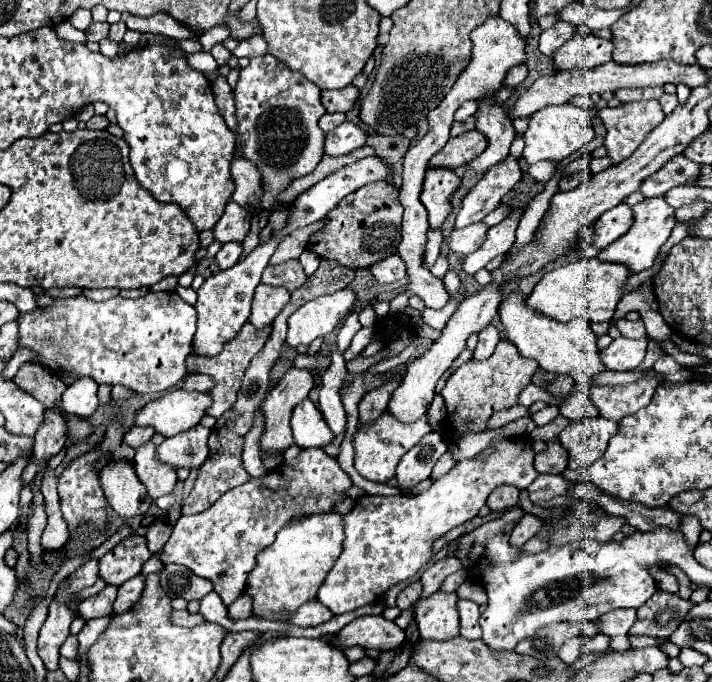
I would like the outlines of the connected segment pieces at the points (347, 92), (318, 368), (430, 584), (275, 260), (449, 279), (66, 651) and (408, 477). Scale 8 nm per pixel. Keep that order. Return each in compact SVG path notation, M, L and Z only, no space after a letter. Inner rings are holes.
M355 86L321 92L321 102L327 112L349 112L357 98L359 98L359 90Z
M297 354L297 358L295 358L295 362L293 362L297 368L313 368L313 372L317 374L317 376L321 376L323 374L323 370L325 368L329 368L329 364L331 364L331 360L327 358L327 356L323 356L323 354L313 354L313 356L305 356L305 354Z
M455 556L441 558L441 560L437 560L433 566L429 566L429 568L423 572L423 576L421 576L423 594L421 594L420 599L428 597L429 594L435 594L435 592L441 588L441 582L443 582L449 574L457 572L461 566L463 566L461 560L455 558Z
M325 218L305 226L305 228L297 228L295 232L287 234L281 244L277 246L275 254L271 256L269 264L281 264L281 262L287 262L291 258L299 258L301 252L307 248L307 242L309 242L309 236L315 232L315 230L321 230L321 224L325 224Z
M448 271L443 279L443 282L449 292L450 298L454 298L461 285L458 275L452 271Z
M69 636L65 640L65 644L61 646L61 656L63 658L69 658L69 660L77 660L77 638L75 636Z
M431 432L423 436L399 462L397 466L397 482L401 490L409 490L419 482L431 476L431 468L435 462L447 452L447 440L443 432Z

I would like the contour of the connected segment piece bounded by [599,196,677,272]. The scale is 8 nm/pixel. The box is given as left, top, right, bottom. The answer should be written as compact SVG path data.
M663 196L645 198L643 202L633 206L633 218L635 220L633 220L631 228L625 232L625 236L621 236L617 242L613 242L605 250L601 250L599 258L605 262L621 262L631 272L641 272L641 270L647 270L653 266L661 246L667 242L673 226L677 224L677 218L675 218L675 208L669 206Z

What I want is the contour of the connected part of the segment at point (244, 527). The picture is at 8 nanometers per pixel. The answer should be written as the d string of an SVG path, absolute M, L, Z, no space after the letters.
M303 448L293 464L281 464L277 470L259 476L259 478L249 478L249 482L225 492L213 506L209 506L205 512L193 514L193 516L181 516L173 528L173 534L169 542L163 548L161 560L163 564L183 564L191 568L197 576L209 578L213 582L213 590L221 596L221 600L229 606L243 590L245 590L245 580L249 572L257 564L257 554L263 552L263 548L271 546L277 532L289 522L297 522L305 516L321 514L321 512L331 512L339 502L347 498L347 490L353 486L351 478L341 470L335 458L327 456L321 448Z

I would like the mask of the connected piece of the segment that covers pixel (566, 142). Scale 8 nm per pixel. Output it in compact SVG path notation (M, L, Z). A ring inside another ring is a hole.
M571 102L561 104L561 106L545 106L529 118L529 126L523 134L523 140L525 140L523 158L529 164L539 162L539 160L557 160L559 162L559 160L567 158L569 154L573 154L575 150L579 150L581 146L585 146L587 142L591 142L593 138L595 138L595 132L593 132L589 114L583 108L579 108Z

